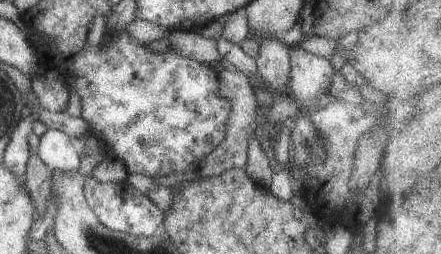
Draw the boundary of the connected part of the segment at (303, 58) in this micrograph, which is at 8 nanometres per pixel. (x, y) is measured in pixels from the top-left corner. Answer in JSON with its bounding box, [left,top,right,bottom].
[281,23,335,108]

